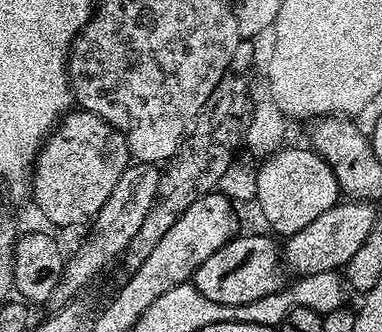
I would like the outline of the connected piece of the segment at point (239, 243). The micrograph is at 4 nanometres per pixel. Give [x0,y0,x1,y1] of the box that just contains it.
[191,233,286,304]

